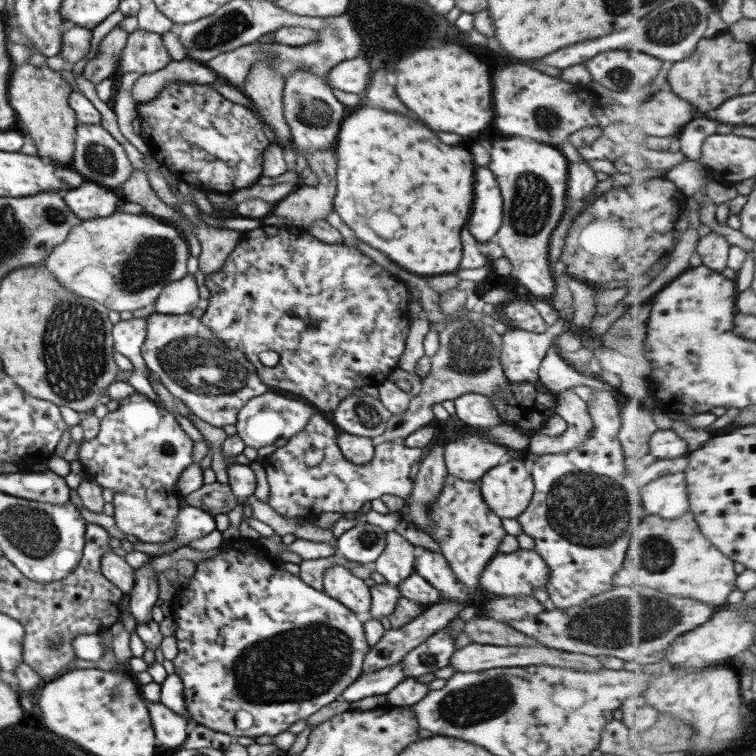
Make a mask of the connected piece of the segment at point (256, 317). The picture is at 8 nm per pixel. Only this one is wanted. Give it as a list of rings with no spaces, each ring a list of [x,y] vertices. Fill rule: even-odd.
[[[266,224],[242,233],[242,237],[236,248],[229,254],[225,260],[224,266],[218,272],[213,272],[205,280],[206,288],[210,292],[209,301],[205,305],[205,314],[201,317],[202,324],[206,325],[209,330],[225,345],[232,350],[242,351],[244,355],[256,367],[260,380],[268,388],[278,388],[280,392],[290,392],[302,396],[310,405],[320,413],[330,415],[346,396],[349,396],[354,389],[361,389],[363,386],[377,386],[388,380],[392,371],[399,363],[401,354],[404,352],[407,336],[410,330],[409,303],[410,293],[408,288],[398,282],[390,272],[386,272],[382,266],[372,262],[372,258],[360,254],[356,247],[349,247],[342,243],[326,244],[312,236],[306,229],[292,226],[268,226]],[[274,350],[279,353],[279,363],[273,367],[265,366],[258,359],[260,352]]]

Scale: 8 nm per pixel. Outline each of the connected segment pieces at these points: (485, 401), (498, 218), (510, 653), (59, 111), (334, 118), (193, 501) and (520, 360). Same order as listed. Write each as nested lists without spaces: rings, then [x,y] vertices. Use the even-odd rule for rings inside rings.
[[[468,393],[454,400],[455,414],[469,426],[492,428],[506,424],[500,418],[500,413],[494,408],[490,397],[483,394]]]
[[[476,168],[474,206],[468,220],[468,230],[480,242],[494,239],[503,223],[503,198],[496,177],[488,168]]]
[[[468,644],[456,649],[449,660],[455,672],[480,672],[491,668],[527,667],[528,665],[560,665],[562,668],[580,669],[581,671],[599,671],[604,669],[597,657],[576,654],[538,646],[493,646],[488,644]]]
[[[26,62],[12,68],[12,80],[8,88],[8,98],[20,122],[26,124],[26,134],[33,139],[38,154],[54,166],[66,166],[72,163],[75,153],[77,116],[69,105],[73,89],[64,81],[63,76],[48,66],[36,67]]]
[[[296,70],[285,80],[283,88],[284,116],[292,135],[295,172],[299,175],[307,168],[305,154],[310,149],[333,148],[340,130],[340,120],[346,116],[344,104],[340,104],[332,93],[332,87],[322,77],[302,70]]]
[[[218,481],[203,484],[198,490],[178,497],[178,503],[204,509],[214,517],[228,514],[241,504],[229,483],[222,484]]]
[[[558,320],[546,332],[536,334],[522,329],[501,335],[500,360],[508,381],[532,382],[539,378],[539,368],[554,338],[568,330],[570,323]]]

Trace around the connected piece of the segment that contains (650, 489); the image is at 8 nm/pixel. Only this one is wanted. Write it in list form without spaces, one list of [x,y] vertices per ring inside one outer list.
[[[678,472],[645,483],[643,499],[650,515],[678,520],[692,510],[687,472]]]

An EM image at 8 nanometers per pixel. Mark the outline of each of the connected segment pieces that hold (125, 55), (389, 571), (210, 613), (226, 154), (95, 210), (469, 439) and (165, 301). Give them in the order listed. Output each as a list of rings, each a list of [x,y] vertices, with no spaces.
[[[138,28],[128,36],[118,60],[118,70],[122,74],[138,72],[140,75],[163,70],[173,59],[164,45],[162,36]]]
[[[395,531],[388,532],[382,554],[371,565],[388,583],[397,585],[414,573],[416,547]]]
[[[242,537],[235,542],[223,540],[220,548],[222,551],[218,555],[196,564],[196,573],[190,579],[186,589],[190,595],[172,597],[174,622],[177,624],[175,638],[178,649],[173,658],[175,673],[183,682],[186,710],[197,725],[234,737],[246,736],[253,739],[258,736],[273,737],[287,731],[294,722],[307,719],[314,712],[318,712],[322,706],[334,702],[338,694],[342,694],[344,689],[362,674],[364,657],[371,649],[363,629],[363,618],[346,608],[339,600],[328,596],[323,590],[316,590],[297,575],[287,572],[284,568],[285,562],[283,560],[279,562],[277,557],[267,554],[256,540]]]
[[[171,82],[165,84],[156,98],[138,103],[141,118],[140,135],[146,141],[150,154],[165,165],[179,181],[206,192],[234,191],[258,183],[262,177],[262,154],[271,143],[262,131],[263,124],[249,108],[234,104],[221,96],[212,85]]]
[[[85,181],[63,194],[69,209],[82,221],[110,216],[119,210],[121,195],[104,185]]]
[[[464,433],[461,438],[446,442],[444,460],[448,475],[478,482],[485,472],[504,462],[510,455],[507,447],[493,442],[489,437]]]
[[[186,274],[180,280],[167,284],[154,305],[159,314],[186,315],[191,314],[200,301],[196,279]]]

